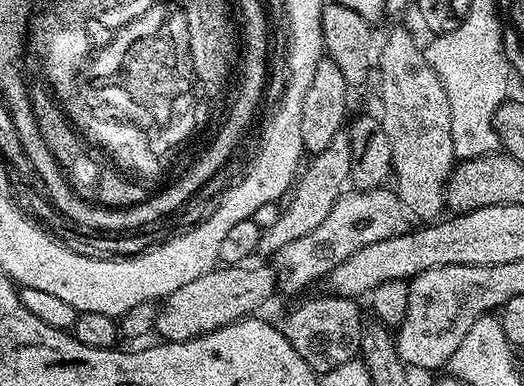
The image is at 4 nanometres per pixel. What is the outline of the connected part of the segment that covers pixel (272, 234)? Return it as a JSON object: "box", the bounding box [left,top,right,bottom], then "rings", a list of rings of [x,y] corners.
{"box":[256,130,350,258],"rings":[[[341,130],[338,134],[334,134],[334,142],[330,142],[330,146],[326,146],[326,150],[315,153],[307,161],[306,167],[299,173],[298,179],[287,197],[286,206],[281,207],[278,222],[274,222],[274,226],[261,231],[260,241],[256,247],[257,253],[261,257],[263,255],[268,258],[275,257],[276,252],[282,250],[282,246],[286,246],[289,242],[298,242],[298,238],[303,238],[304,235],[310,234],[310,230],[322,226],[322,222],[326,222],[330,210],[334,210],[334,202],[338,202],[338,198],[345,191],[346,185],[349,183],[349,174],[350,138],[347,131]]]}

